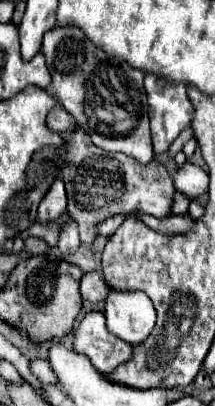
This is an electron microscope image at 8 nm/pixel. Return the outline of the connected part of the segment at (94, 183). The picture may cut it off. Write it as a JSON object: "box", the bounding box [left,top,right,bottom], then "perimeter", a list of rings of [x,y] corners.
{"box":[48,103,176,245],"perimeter":[[[56,103],[48,113],[48,129],[66,137],[66,167],[62,169],[62,179],[68,195],[68,215],[78,223],[82,245],[92,245],[98,237],[98,225],[112,215],[130,211],[140,211],[154,217],[170,215],[176,189],[164,165],[156,161],[140,165],[124,153],[108,153],[92,145],[84,129],[76,125],[60,103]]]}

